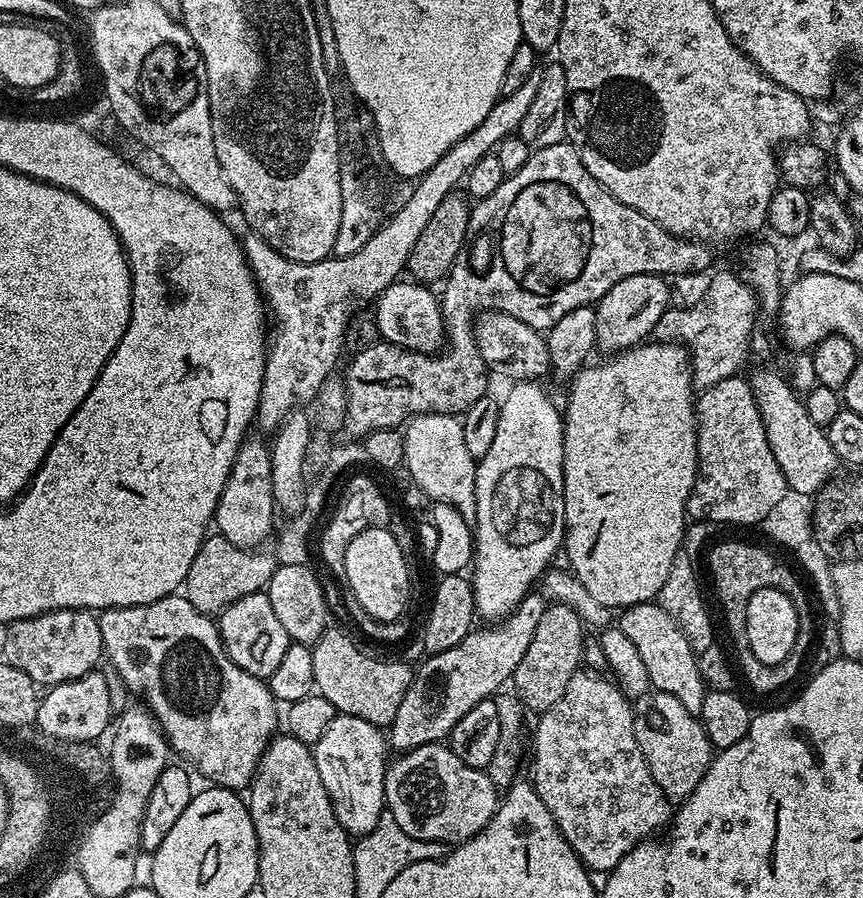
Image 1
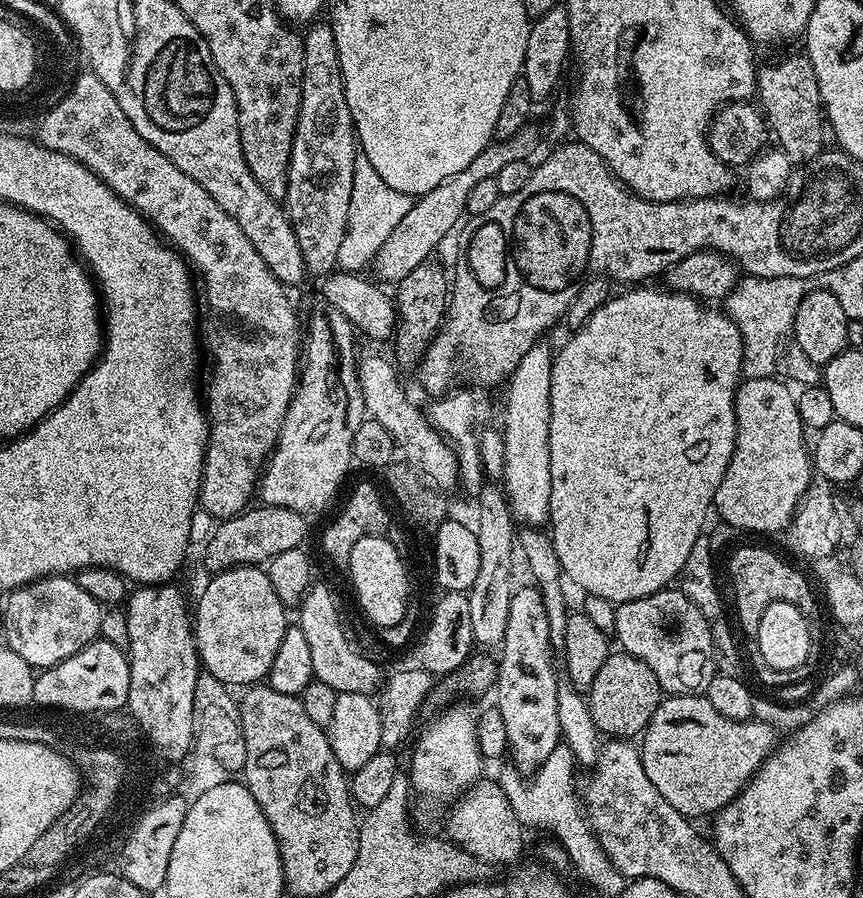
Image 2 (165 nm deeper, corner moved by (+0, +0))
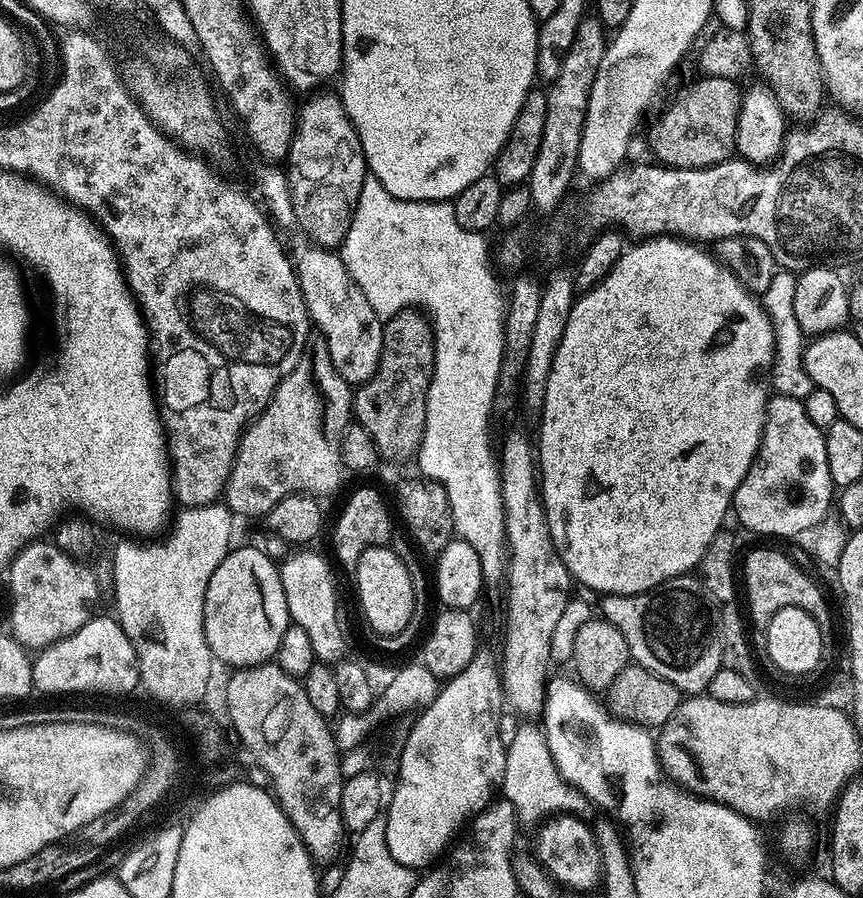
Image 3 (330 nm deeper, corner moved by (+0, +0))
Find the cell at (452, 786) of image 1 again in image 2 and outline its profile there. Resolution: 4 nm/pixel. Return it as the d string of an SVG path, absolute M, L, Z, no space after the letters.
M481 778L447 809L448 815L448 832L452 843L458 844L462 850L474 854L474 858L484 860L490 866L496 864L512 864L524 852L524 833L525 829L520 824L518 818L511 809L510 802L507 801L506 794L497 784L495 779Z

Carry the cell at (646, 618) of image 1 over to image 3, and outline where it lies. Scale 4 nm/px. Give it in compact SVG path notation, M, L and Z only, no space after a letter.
M685 574L675 576L673 580L664 580L657 588L651 588L645 592L638 594L614 594L613 596L604 596L599 601L598 612L603 619L608 620L614 626L618 626L618 630L622 630L622 638L626 638L626 646L628 647L629 657L635 663L641 664L646 670L650 670L654 674L658 674L666 682L670 682L681 694L700 694L707 689L710 678L714 678L714 674L718 674L718 670L722 666L722 650L723 650L723 630L720 626L720 615L717 605L714 603L711 596L708 595L708 589L695 575Z

